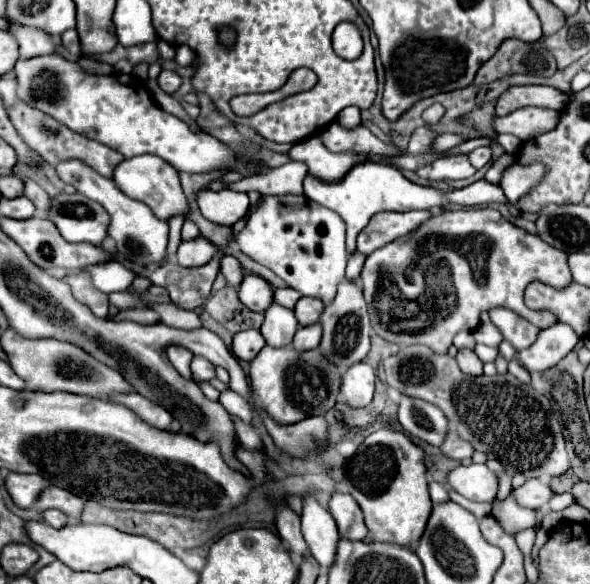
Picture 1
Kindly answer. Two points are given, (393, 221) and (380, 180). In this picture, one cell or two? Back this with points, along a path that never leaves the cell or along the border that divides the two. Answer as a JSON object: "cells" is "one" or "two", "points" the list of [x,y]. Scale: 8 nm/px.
{"cells":"two","points":[[356,249],[356,239],[359,232],[367,227],[369,220],[376,213],[382,211],[410,212],[413,210],[429,210]]}

